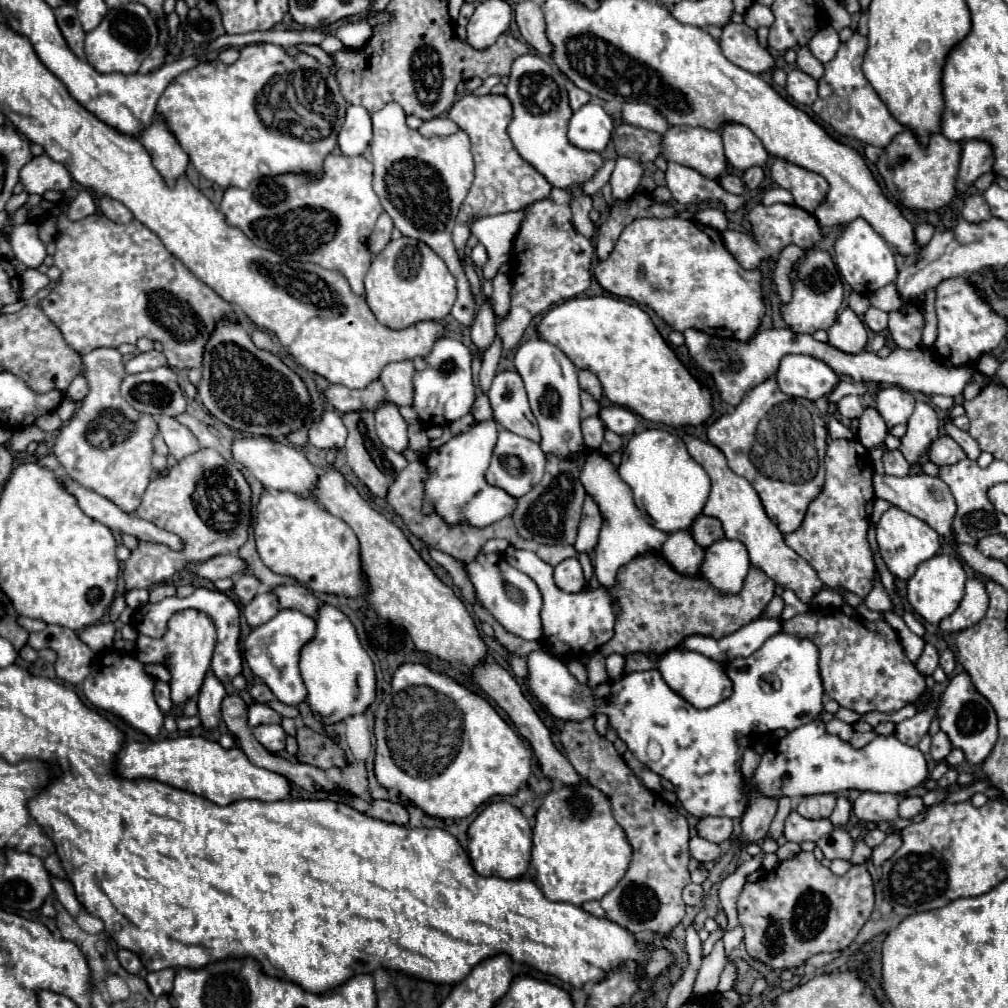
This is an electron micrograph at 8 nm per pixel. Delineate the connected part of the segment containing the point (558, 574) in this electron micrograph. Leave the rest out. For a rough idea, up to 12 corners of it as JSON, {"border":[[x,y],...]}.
{"border":[[578,559],[554,567],[554,581],[562,591],[586,587]]}

